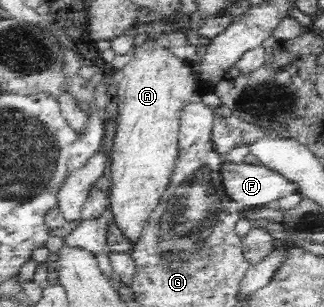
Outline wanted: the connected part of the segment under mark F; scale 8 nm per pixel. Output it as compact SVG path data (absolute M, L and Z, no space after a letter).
M225 161L222 164L223 183L226 194L241 208L259 208L275 202L279 198L301 193L300 185L292 182L291 179L279 174L279 172L265 166L253 166L247 163L233 163Z

